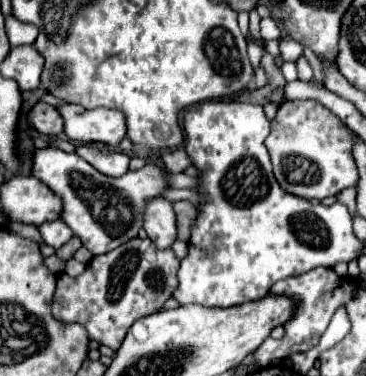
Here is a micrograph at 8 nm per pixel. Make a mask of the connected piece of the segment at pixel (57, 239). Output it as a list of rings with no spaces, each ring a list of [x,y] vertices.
[[[60,219],[54,221],[54,223],[42,223],[42,227],[38,227],[38,231],[40,231],[44,243],[54,247],[54,249],[60,249],[62,243],[66,243],[74,237],[72,229],[66,227],[64,221],[60,221]]]

